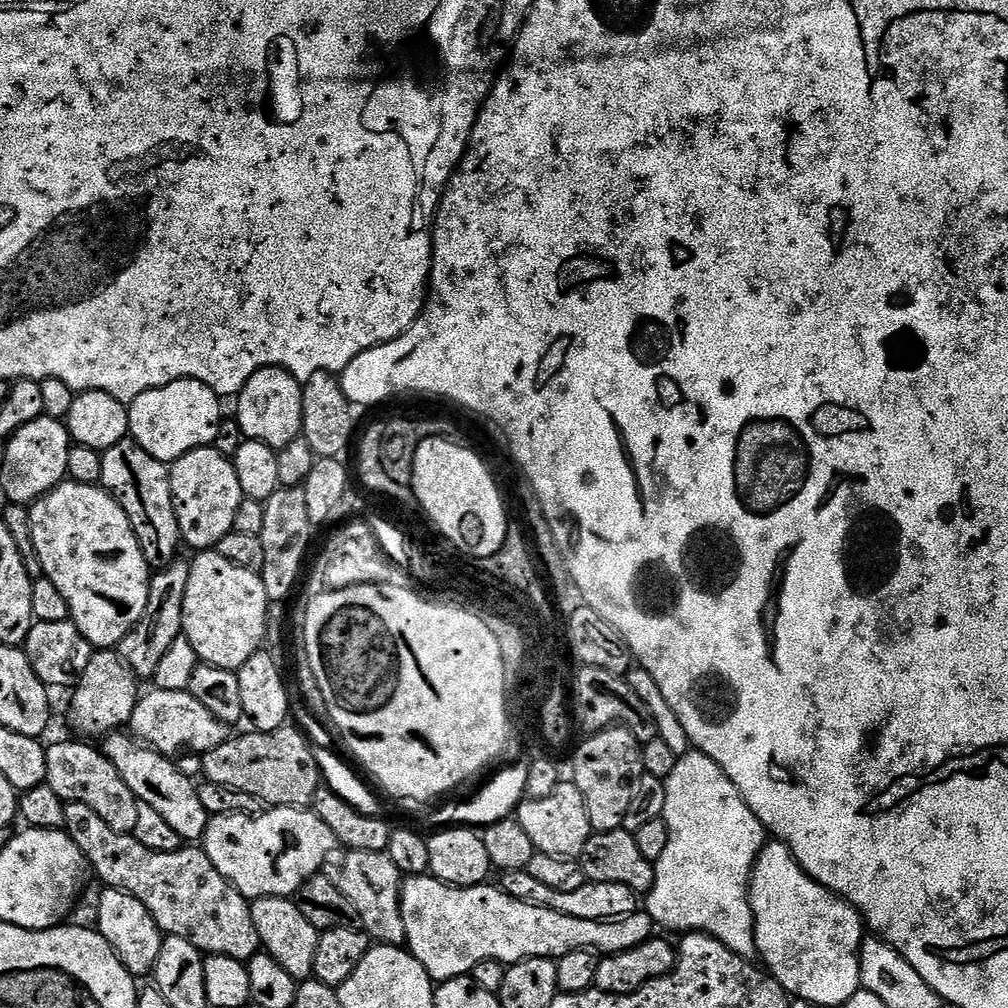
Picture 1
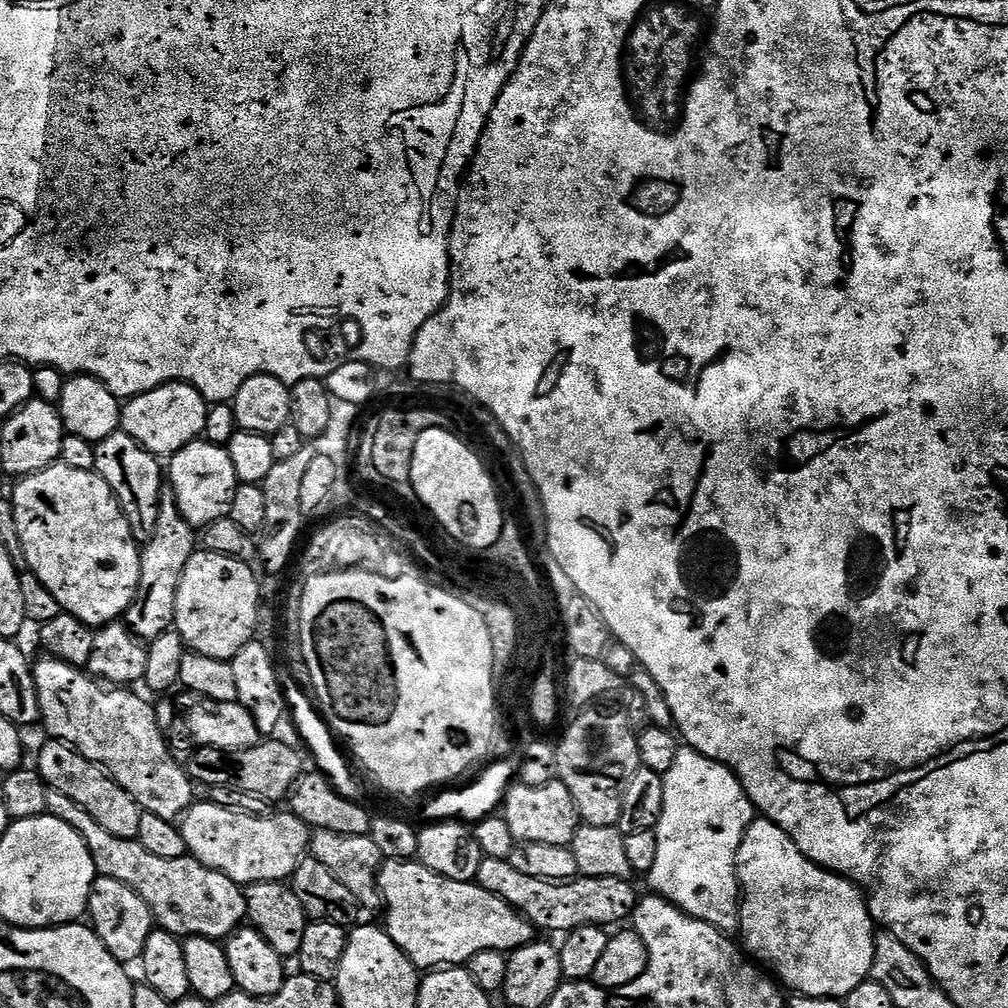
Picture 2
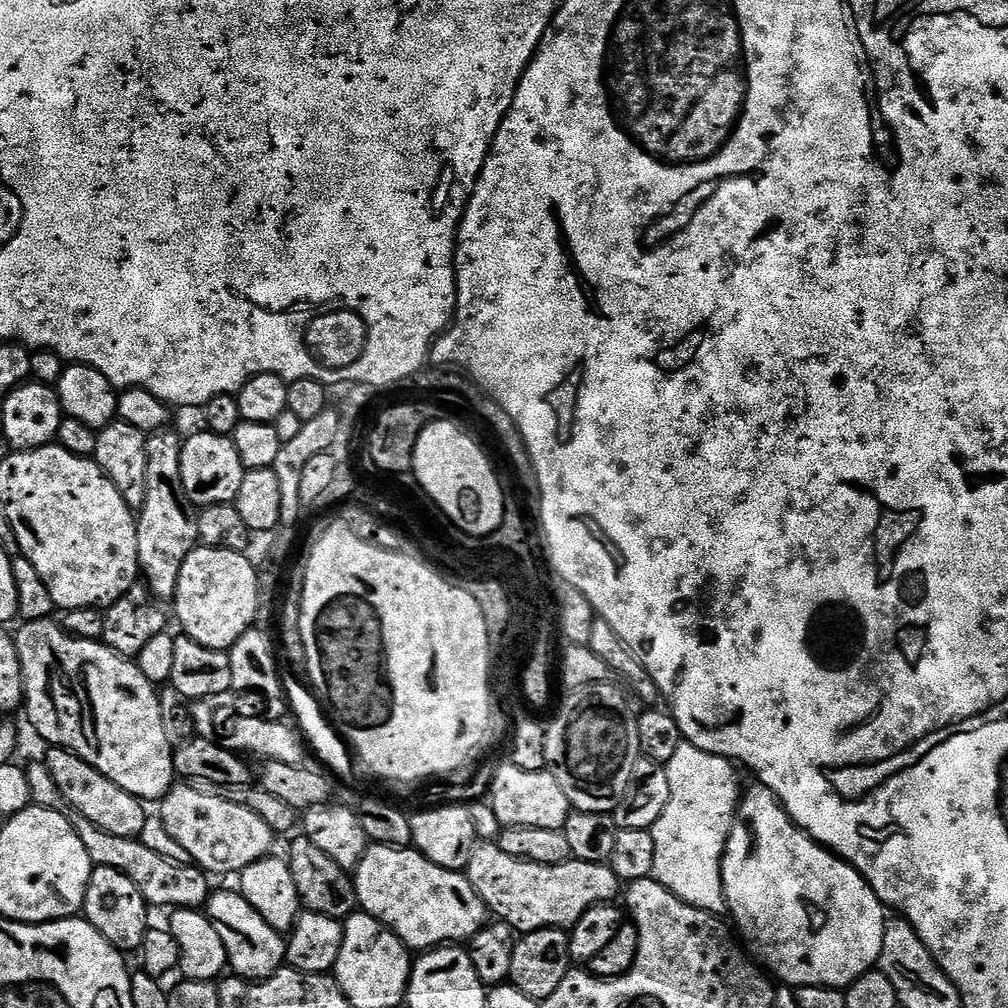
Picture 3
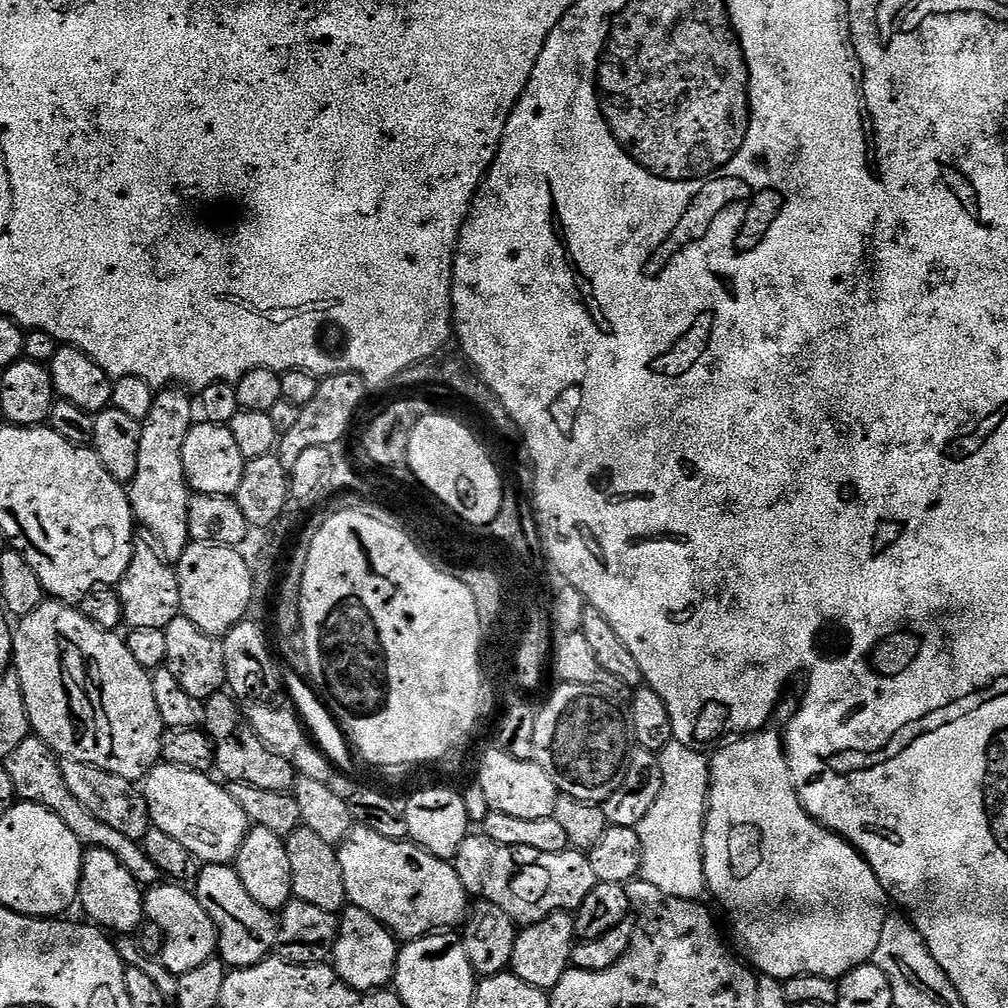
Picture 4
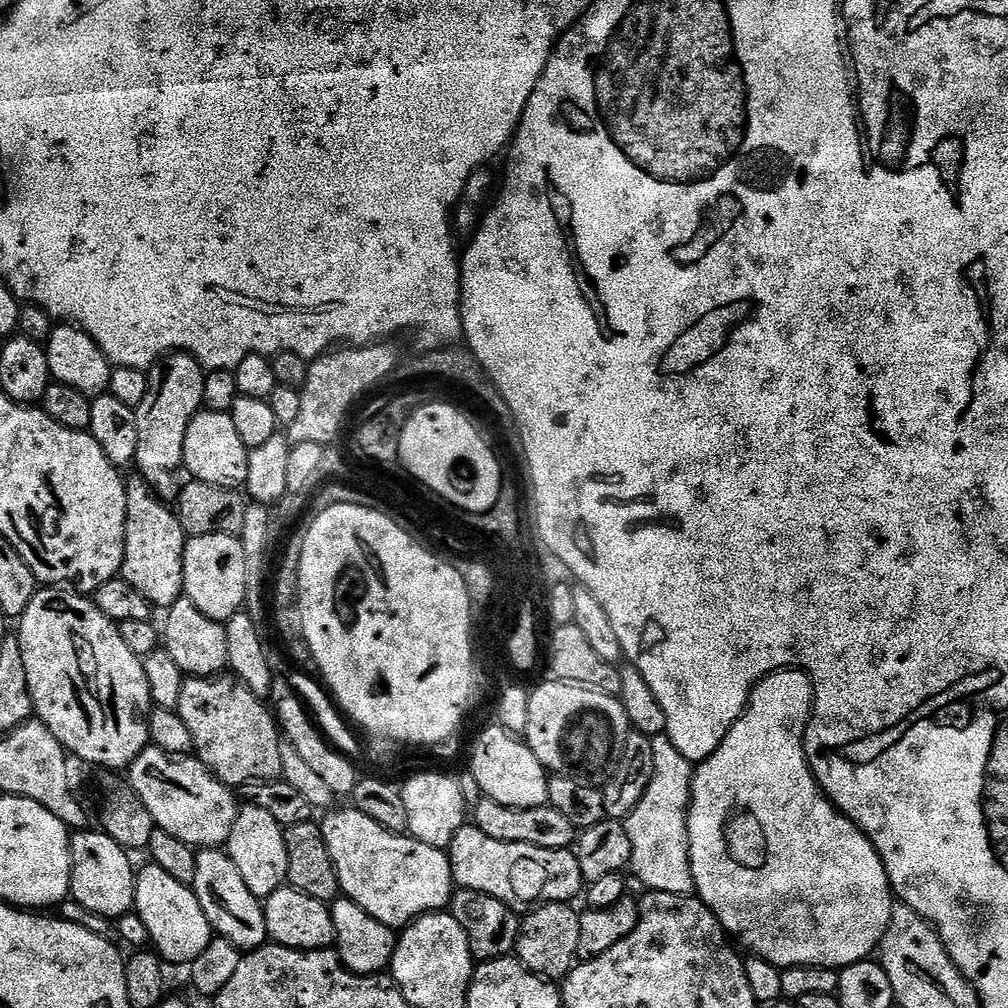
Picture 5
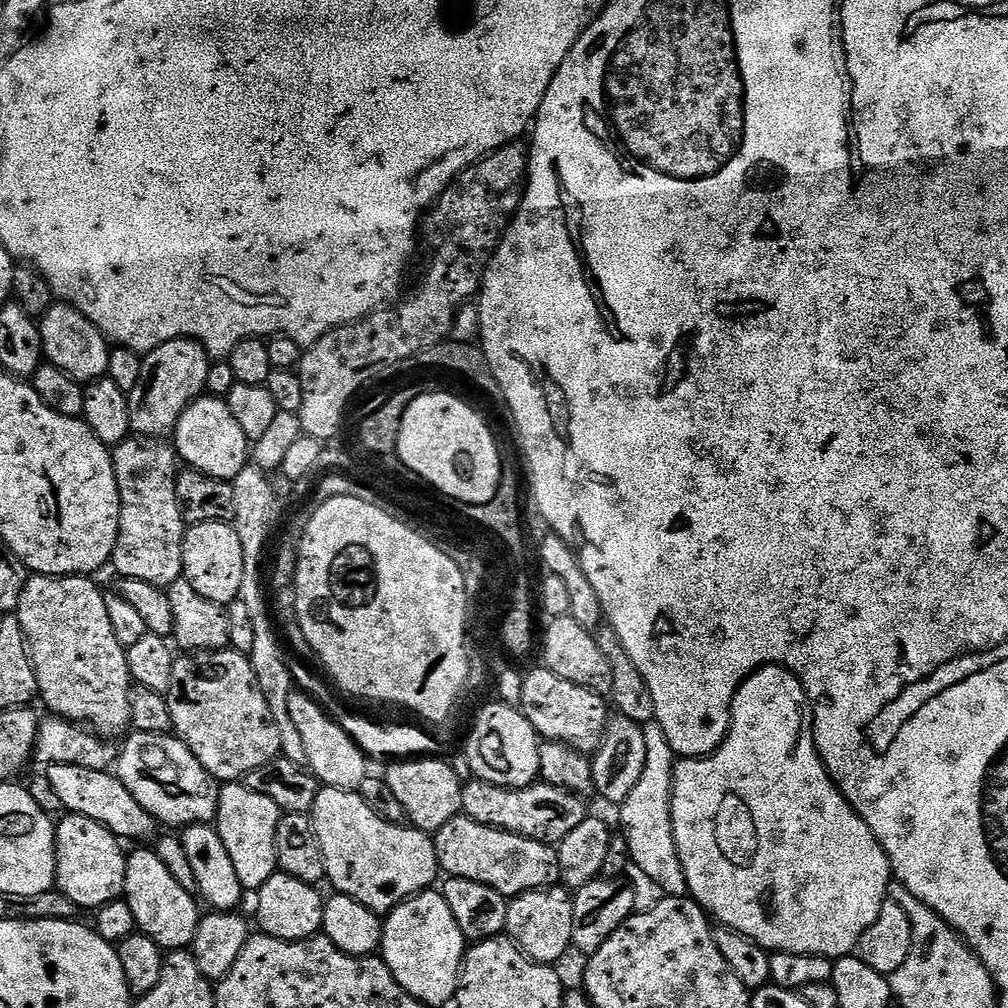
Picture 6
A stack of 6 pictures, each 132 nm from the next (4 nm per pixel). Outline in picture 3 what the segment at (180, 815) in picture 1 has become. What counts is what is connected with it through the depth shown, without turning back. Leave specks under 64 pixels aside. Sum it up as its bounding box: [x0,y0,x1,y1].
[14,620,177,802]

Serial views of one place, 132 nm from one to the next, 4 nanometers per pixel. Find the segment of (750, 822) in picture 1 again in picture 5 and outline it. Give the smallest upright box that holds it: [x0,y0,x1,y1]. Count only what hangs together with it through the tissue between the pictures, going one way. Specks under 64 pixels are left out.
[626,735,696,896]

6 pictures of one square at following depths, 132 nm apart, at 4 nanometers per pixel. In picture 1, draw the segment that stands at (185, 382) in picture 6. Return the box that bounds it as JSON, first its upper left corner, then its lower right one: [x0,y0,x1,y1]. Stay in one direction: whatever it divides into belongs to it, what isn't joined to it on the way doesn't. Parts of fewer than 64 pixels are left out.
[118,558,190,678]

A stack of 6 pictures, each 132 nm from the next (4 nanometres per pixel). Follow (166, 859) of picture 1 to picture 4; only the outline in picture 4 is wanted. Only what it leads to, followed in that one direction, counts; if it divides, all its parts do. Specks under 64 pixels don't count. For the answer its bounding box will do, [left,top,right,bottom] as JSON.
[2,734,162,886]

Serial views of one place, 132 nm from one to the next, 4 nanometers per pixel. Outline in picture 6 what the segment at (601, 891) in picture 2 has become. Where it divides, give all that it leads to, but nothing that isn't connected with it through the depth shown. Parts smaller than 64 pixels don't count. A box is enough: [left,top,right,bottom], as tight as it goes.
[434,814,561,896]

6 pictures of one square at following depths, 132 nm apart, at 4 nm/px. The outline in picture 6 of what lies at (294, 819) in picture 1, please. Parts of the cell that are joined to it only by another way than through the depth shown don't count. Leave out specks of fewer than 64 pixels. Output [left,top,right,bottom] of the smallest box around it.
[114,731,221,826]

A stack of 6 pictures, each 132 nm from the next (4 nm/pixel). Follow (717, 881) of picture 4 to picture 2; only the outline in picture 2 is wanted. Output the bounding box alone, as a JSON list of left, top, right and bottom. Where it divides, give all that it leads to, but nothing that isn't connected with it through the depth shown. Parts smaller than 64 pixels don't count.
[736,818,878,998]

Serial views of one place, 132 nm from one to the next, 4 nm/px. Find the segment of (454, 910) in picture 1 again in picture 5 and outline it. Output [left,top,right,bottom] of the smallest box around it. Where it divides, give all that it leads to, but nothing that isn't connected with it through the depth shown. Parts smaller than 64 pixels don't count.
[322,808,454,930]

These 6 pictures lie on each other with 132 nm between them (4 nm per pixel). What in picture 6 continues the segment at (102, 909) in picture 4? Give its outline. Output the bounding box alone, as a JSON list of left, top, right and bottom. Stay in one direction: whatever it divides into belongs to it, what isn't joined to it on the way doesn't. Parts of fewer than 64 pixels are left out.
[56,814,128,910]

